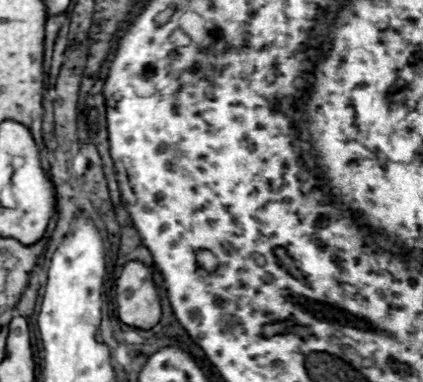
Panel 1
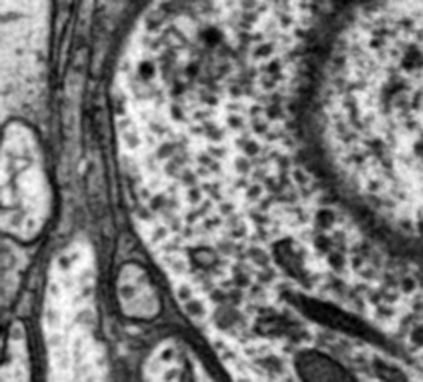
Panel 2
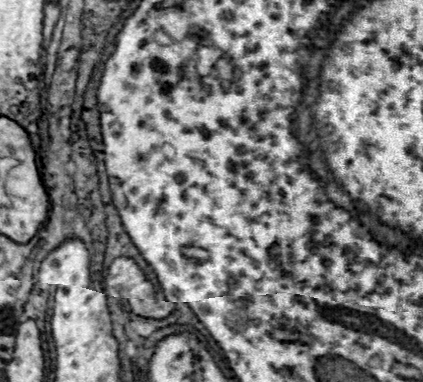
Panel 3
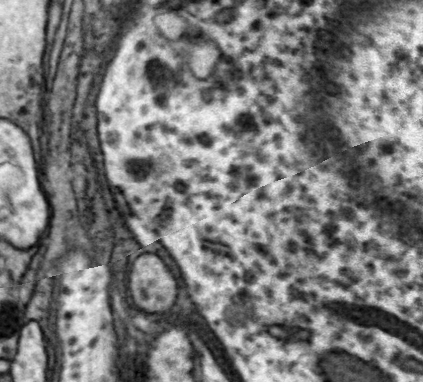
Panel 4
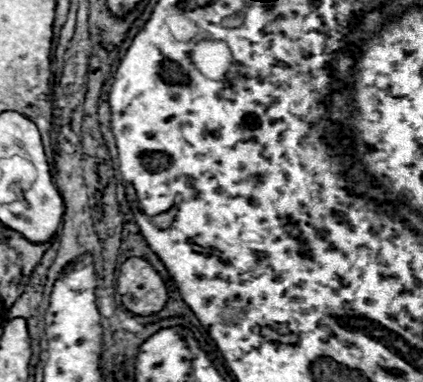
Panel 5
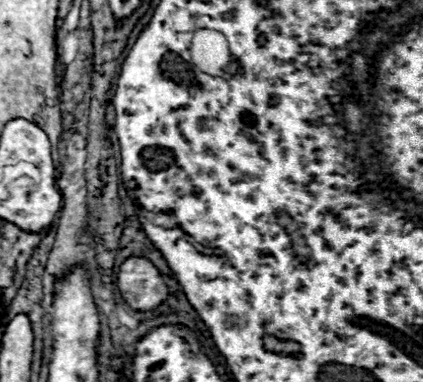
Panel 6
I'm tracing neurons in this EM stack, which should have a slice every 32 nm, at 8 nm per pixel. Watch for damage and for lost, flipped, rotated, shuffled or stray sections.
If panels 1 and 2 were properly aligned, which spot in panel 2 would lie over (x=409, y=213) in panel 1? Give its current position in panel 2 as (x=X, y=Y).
(x=413, y=212)

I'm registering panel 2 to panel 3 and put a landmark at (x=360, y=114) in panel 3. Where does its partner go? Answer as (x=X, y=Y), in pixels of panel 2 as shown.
(x=370, y=113)

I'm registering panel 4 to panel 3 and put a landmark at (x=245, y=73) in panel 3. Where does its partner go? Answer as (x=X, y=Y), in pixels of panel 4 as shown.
(x=246, y=74)

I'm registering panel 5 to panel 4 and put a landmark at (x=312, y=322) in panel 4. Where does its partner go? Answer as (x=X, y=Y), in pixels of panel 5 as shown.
(x=302, y=324)

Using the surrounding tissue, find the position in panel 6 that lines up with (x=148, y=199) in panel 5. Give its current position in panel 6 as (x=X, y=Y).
(x=149, y=196)

